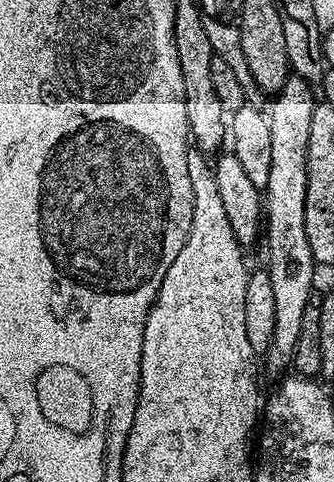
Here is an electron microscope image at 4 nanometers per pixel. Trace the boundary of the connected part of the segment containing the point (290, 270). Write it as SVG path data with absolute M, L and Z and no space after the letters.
M291 76L284 88L273 95L271 102L274 103L268 109L272 128L272 169L264 187L264 242L266 238L266 246L270 249L268 269L272 292L276 295L276 329L272 332L272 344L264 355L264 370L277 376L285 375L291 369L296 340L300 340L300 324L304 324L304 308L308 308L313 295L310 293L314 290L316 263L312 248L308 248L308 236L304 233L304 204L308 196L308 132L312 130L312 112L316 105L310 90L313 90L311 83Z

